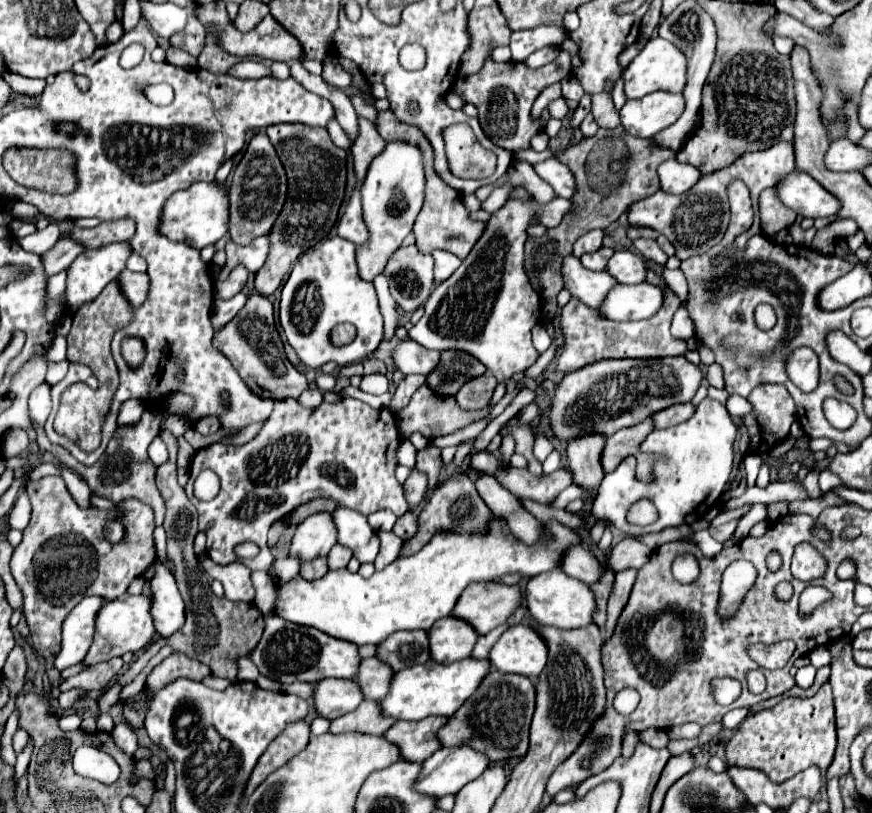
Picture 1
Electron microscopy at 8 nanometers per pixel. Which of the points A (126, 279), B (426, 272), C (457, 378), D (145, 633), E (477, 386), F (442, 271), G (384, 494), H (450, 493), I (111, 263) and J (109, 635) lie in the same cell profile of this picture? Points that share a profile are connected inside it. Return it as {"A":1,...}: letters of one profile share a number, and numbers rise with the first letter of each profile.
{"A":1,"B":2,"C":3,"D":4,"E":5,"F":6,"G":7,"H":8,"I":9,"J":4}

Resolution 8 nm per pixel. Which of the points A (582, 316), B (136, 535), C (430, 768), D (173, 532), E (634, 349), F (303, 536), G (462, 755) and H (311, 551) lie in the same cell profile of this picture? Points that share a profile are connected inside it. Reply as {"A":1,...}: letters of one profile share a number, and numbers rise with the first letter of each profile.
{"A":1,"B":2,"C":3,"D":4,"E":1,"F":5,"G":3,"H":5}

